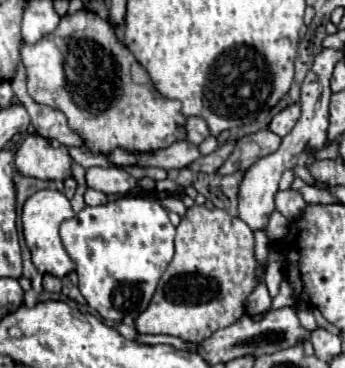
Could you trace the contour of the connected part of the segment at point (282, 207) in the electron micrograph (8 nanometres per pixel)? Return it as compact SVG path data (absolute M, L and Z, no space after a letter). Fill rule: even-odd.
M286 190L286 192L278 192L276 194L276 210L286 216L290 222L300 218L300 214L304 212L304 206L308 206L302 198L302 194L298 190Z

